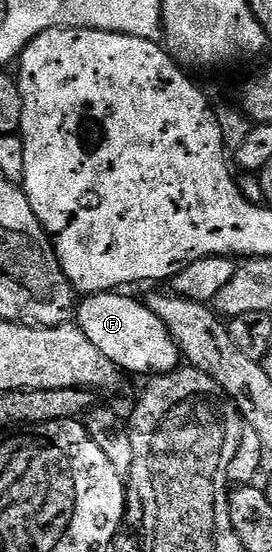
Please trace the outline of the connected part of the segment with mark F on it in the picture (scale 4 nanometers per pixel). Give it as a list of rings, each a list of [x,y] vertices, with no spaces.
[[[113,290],[85,295],[74,313],[75,323],[82,334],[86,334],[86,338],[90,338],[90,342],[94,342],[94,346],[98,346],[98,350],[102,350],[102,354],[106,354],[106,358],[110,358],[121,373],[137,372],[148,378],[175,372],[181,367],[182,357],[170,330],[143,299],[135,300],[124,294],[123,291]]]

